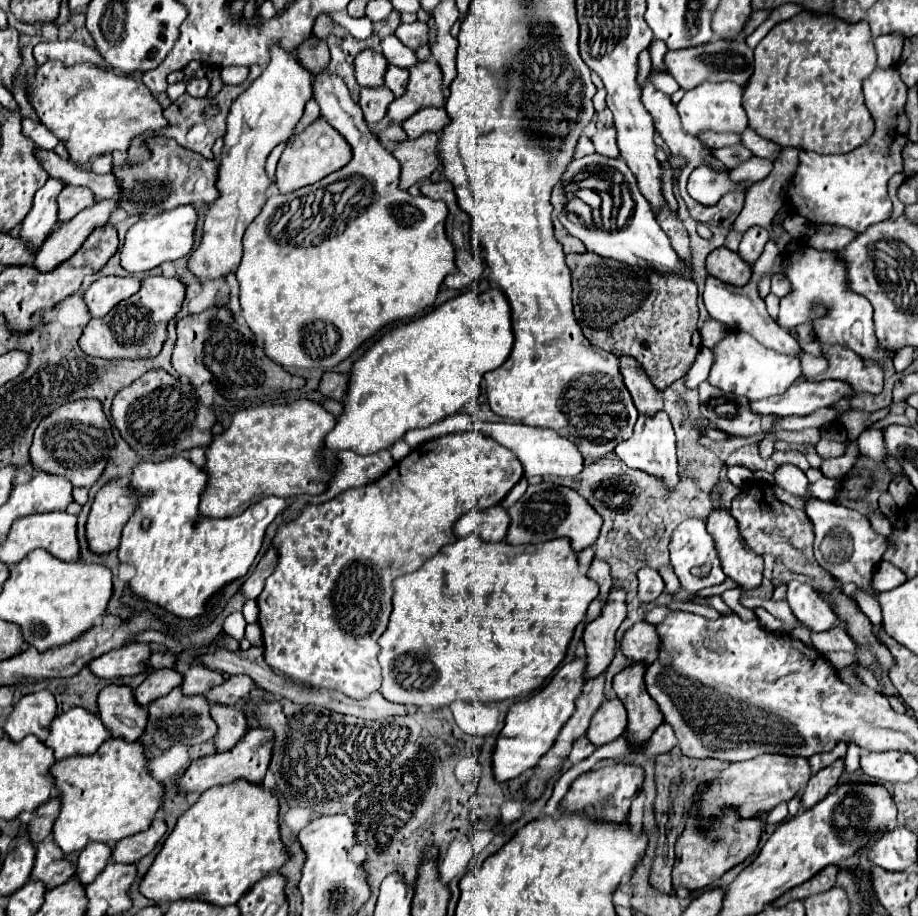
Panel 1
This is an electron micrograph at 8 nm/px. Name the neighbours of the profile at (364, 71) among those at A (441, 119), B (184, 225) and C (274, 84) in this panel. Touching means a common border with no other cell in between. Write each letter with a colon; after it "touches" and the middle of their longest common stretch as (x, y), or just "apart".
A: apart
B: apart
C: apart

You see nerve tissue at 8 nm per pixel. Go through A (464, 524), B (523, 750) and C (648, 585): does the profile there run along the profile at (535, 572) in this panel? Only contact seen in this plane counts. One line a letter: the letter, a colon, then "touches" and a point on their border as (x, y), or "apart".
A: touches (480, 537)
B: touches (535, 691)
C: apart

